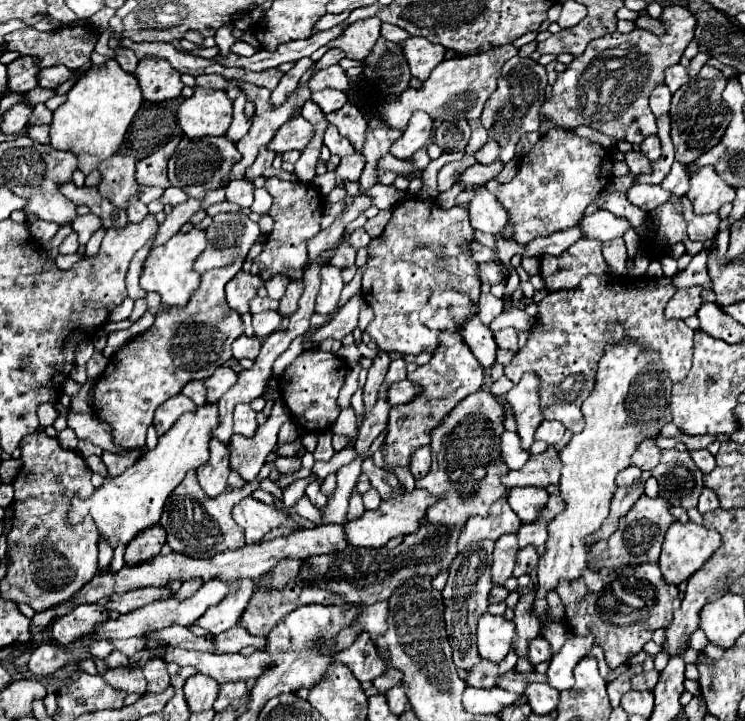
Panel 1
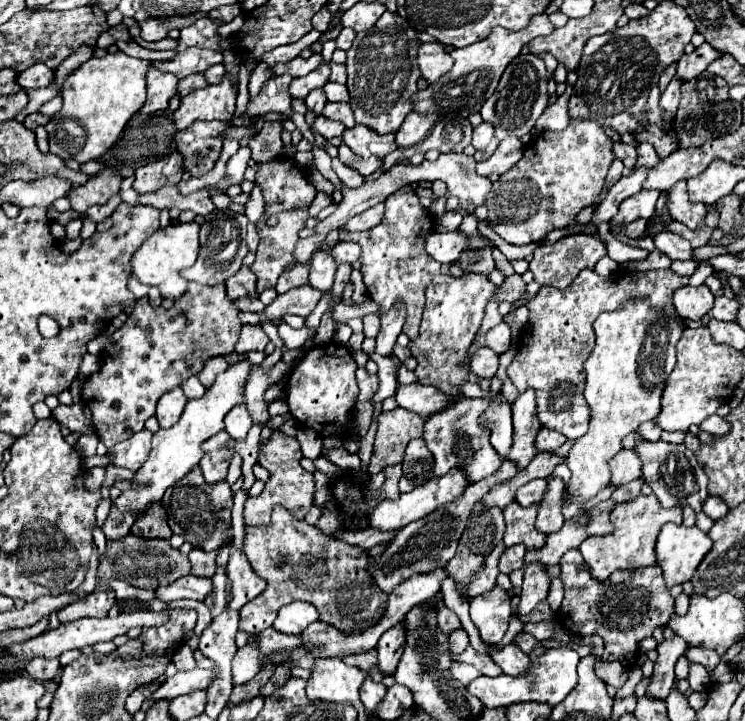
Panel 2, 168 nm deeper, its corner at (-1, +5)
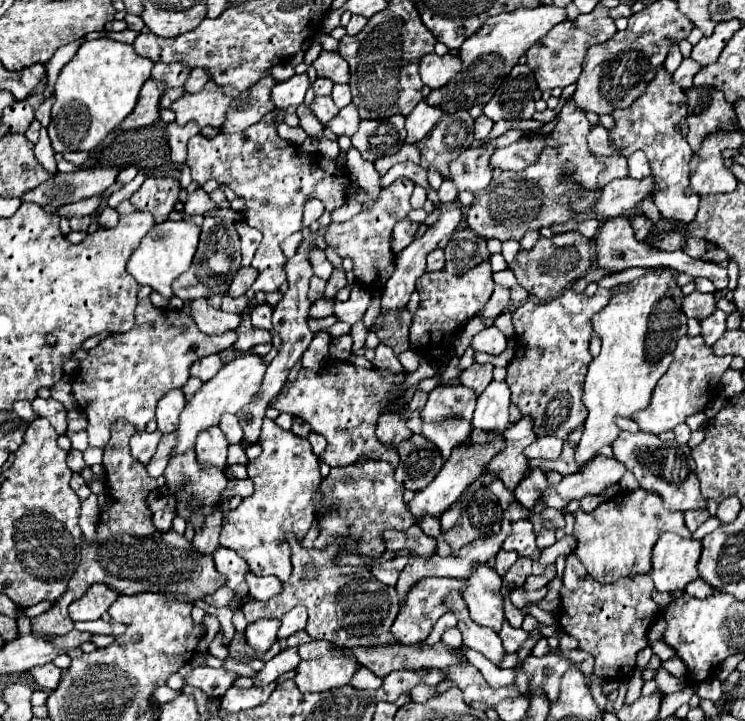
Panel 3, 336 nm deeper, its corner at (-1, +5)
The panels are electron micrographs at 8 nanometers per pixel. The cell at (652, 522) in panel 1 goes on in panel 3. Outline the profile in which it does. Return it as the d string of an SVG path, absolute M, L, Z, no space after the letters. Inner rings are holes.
M643 488L635 492L623 492L607 502L601 502L591 514L579 508L573 512L573 518L577 538L575 554L581 558L591 578L601 584L611 584L625 576L647 574L651 570L651 550L661 534L675 532L683 538L691 536L683 522L683 514L669 512L657 494L651 494Z

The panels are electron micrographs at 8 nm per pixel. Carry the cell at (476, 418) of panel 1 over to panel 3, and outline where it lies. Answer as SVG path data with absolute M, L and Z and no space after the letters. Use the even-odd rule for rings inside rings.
M415 410L407 420L407 428L411 432L423 434L427 440L431 440L439 448L441 456L447 460L451 450L469 438L471 422L465 418L449 418L449 420L439 422L439 424L423 422L419 416L419 410Z

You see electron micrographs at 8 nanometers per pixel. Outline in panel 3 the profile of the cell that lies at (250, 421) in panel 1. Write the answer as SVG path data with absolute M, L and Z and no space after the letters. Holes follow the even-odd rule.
M223 414L221 422L219 422L219 428L221 428L223 434L227 436L229 444L239 444L239 442L243 440L243 430L241 430L235 414Z

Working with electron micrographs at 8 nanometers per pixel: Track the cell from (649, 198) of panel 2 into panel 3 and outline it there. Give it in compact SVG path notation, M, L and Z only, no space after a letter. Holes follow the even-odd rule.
M619 216L619 218L611 218L611 220L605 220L601 230L597 232L595 236L595 244L597 244L597 266L605 272L611 272L611 274L617 274L617 272L623 272L627 268L633 268L633 266L639 266L639 268L657 268L657 266L667 266L667 268L673 268L677 272L685 272L693 278L697 276L703 276L703 278L709 278L717 290L727 290L727 284L729 284L729 278L727 278L727 270L717 266L717 264L711 264L711 262L701 262L701 260L693 260L689 258L683 250L675 250L675 252L659 252L659 250L647 245L644 242L637 242L635 240L635 234L633 234L633 228L629 224L629 218L625 216Z

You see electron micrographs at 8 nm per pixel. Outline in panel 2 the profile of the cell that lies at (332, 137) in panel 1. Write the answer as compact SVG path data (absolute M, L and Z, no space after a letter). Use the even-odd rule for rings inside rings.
M355 126L351 130L345 130L343 136L341 136L341 142L347 144L361 158L369 158L369 156L383 158L389 152L395 152L397 150L395 134L379 136L377 132L373 132L367 126Z

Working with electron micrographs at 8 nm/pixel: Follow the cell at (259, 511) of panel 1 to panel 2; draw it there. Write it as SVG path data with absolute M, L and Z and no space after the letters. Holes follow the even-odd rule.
M275 506L267 526L245 528L243 552L247 554L255 574L267 582L263 594L247 602L239 612L239 630L247 634L257 634L269 628L279 608L295 600L311 602L317 606L323 622L341 630L373 626L385 612L387 594L375 586L371 574L367 572L365 550L339 542L323 534L319 528L309 526L305 520L295 520L283 506Z

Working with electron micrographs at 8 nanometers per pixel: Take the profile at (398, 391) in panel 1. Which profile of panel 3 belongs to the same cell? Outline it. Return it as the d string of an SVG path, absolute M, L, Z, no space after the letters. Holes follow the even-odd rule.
M461 384L437 386L421 410L427 422L443 422L447 418L471 418L475 410L475 392Z

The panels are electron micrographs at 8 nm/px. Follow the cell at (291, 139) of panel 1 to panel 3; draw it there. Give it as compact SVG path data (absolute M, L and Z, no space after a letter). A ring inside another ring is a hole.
M349 104L349 106L345 106L327 126L337 134L337 136L353 136L355 134L355 130L359 128L359 122L361 122L361 118L359 118L359 112L357 112L357 106L355 104Z

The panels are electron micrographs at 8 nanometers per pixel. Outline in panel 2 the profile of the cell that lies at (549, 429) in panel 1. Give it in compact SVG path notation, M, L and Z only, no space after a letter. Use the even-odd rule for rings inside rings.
M541 428L539 434L537 434L537 448L539 450L553 450L553 448L559 448L567 438L563 438L563 434L559 434L557 430L549 430L549 428Z

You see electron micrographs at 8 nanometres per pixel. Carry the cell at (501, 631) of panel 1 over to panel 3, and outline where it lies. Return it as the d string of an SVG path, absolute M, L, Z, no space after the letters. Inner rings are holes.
M473 564L473 572L467 578L467 586L461 590L461 596L467 604L469 616L495 632L501 628L503 616L503 598L499 594L501 576L487 564Z

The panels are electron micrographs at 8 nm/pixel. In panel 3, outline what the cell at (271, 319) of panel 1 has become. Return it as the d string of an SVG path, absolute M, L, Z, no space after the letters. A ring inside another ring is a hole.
M313 276L311 278L311 286L309 286L309 300L315 302L323 296L323 290L325 290L325 280L321 280L319 276Z

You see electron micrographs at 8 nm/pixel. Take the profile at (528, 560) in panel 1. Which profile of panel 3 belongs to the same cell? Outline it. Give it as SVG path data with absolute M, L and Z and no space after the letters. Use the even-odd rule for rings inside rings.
M499 550L497 554L497 564L495 564L495 570L499 576L505 576L505 572L509 570L509 566L517 560L517 554L515 552L507 552L507 550Z

